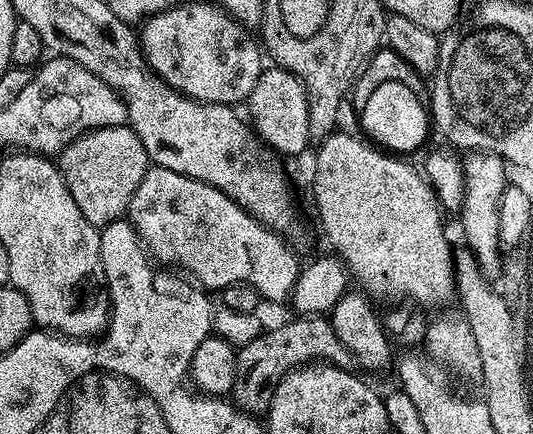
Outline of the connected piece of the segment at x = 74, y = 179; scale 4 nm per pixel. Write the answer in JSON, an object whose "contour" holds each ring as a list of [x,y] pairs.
{"contour":[[[125,124],[84,132],[59,153],[55,163],[67,190],[71,190],[71,198],[75,198],[75,206],[79,206],[83,218],[98,230],[128,213],[131,198],[135,198],[143,174],[151,167],[147,150],[143,150],[143,142],[139,142],[139,134]]]}

